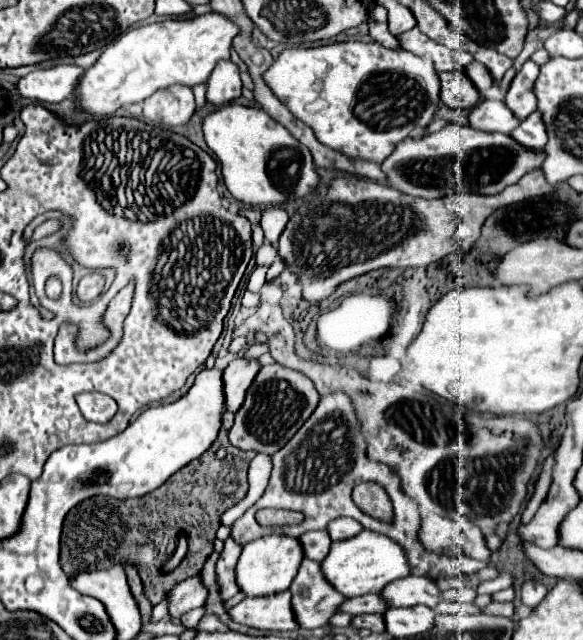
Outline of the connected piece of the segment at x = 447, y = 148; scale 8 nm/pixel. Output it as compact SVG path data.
M448 124L440 132L432 132L420 140L402 140L396 150L382 162L382 170L390 186L396 186L410 196L442 198L454 192L498 194L526 172L540 168L544 158L544 150L526 152L526 148L514 144L508 134L482 132L462 124Z

